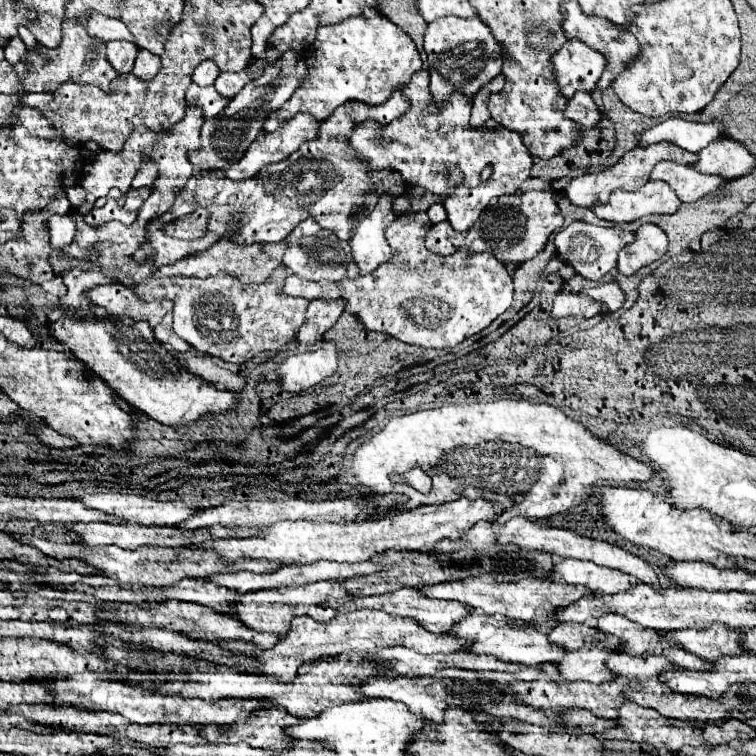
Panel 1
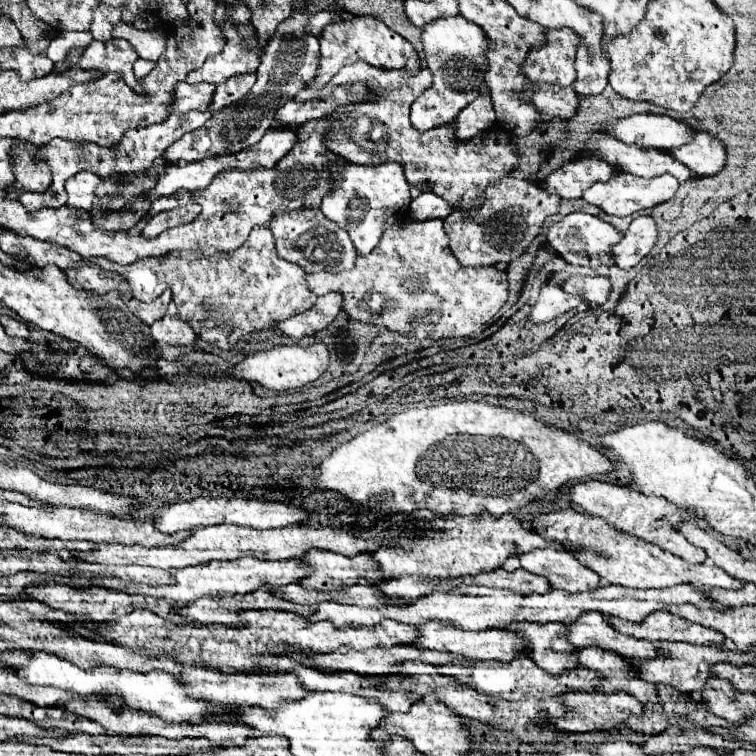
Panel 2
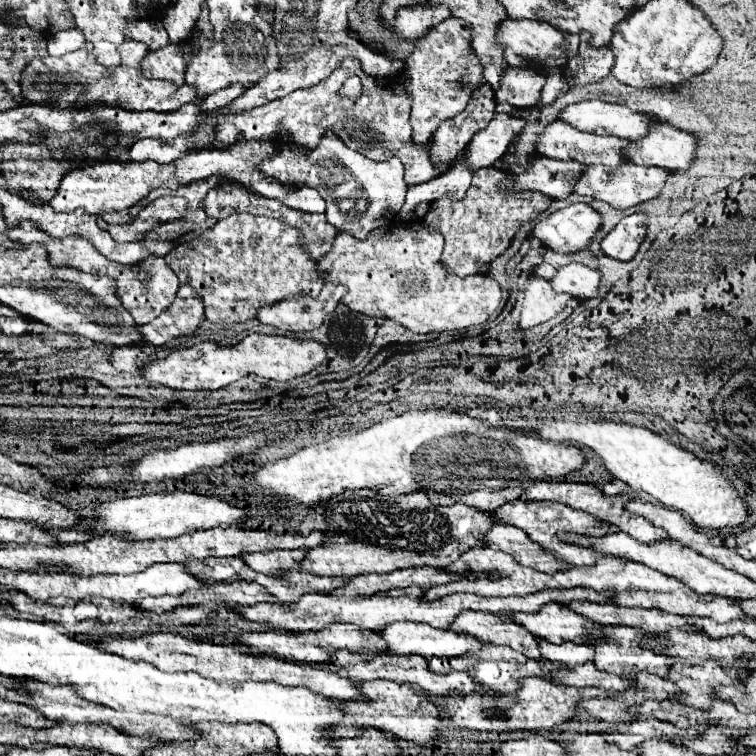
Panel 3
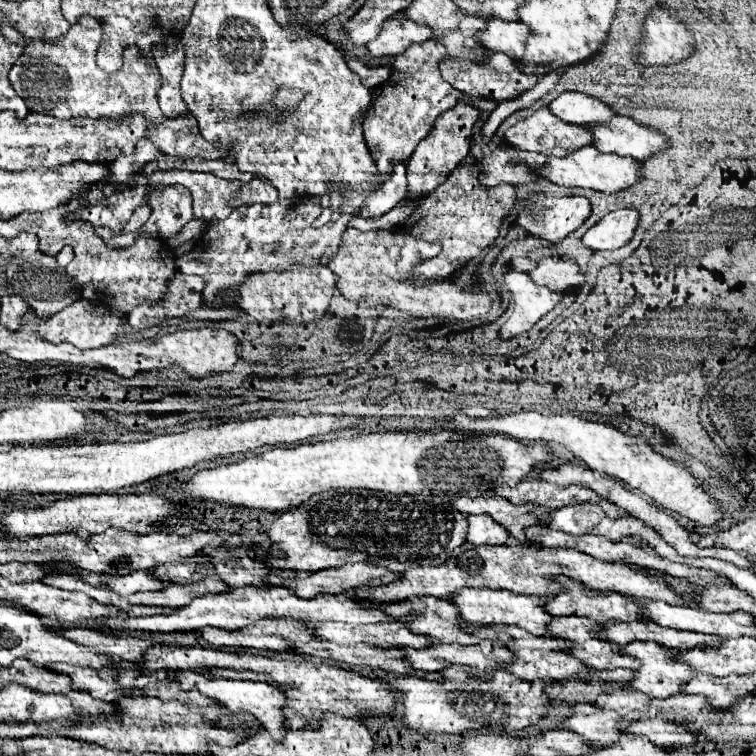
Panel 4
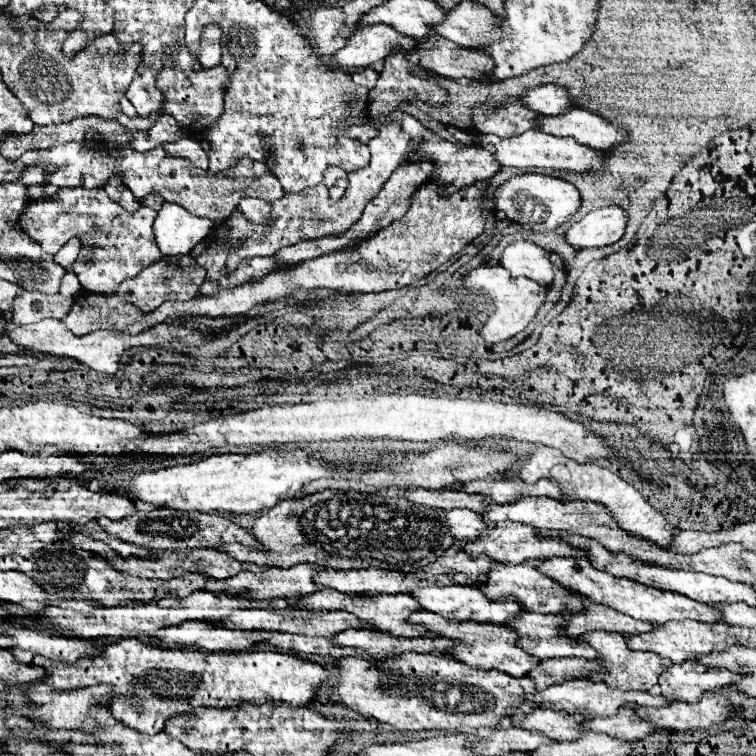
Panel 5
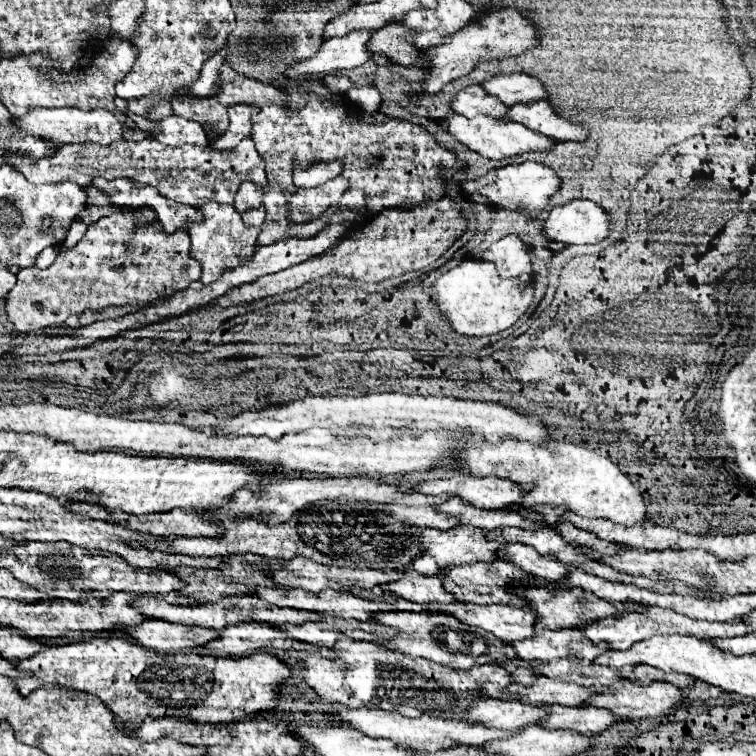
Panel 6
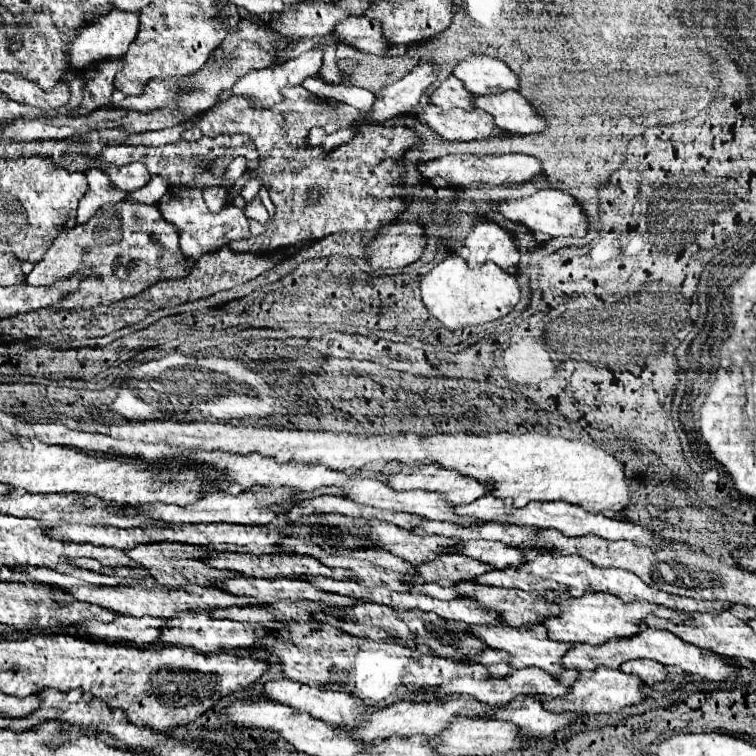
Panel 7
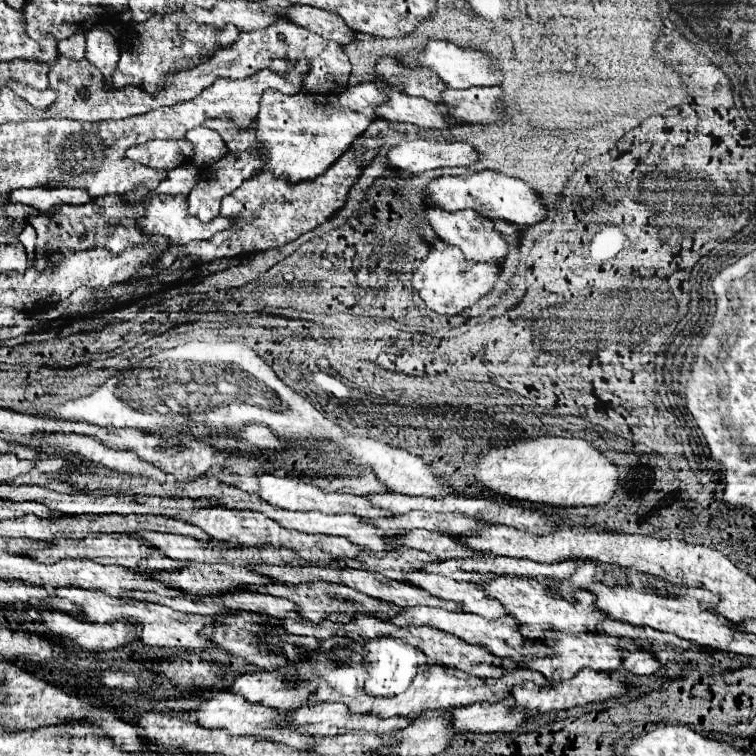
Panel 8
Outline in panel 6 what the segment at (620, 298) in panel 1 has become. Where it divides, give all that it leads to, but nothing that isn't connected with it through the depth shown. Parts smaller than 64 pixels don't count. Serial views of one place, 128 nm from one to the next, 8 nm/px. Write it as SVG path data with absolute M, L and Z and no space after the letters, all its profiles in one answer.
M504 236L496 240L486 252L482 252L482 260L494 262L502 278L532 274L528 246L518 236Z

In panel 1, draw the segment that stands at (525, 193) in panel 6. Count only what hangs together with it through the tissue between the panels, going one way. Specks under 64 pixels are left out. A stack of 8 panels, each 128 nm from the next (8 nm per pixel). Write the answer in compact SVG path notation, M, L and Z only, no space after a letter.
M572 222L570 226L562 228L560 232L556 232L554 244L558 254L562 256L564 262L568 262L578 274L582 274L588 280L600 280L604 274L612 272L616 268L616 260L618 260L618 252L630 244L634 240L632 232L624 232L620 228L602 228L602 226L594 226L588 222Z

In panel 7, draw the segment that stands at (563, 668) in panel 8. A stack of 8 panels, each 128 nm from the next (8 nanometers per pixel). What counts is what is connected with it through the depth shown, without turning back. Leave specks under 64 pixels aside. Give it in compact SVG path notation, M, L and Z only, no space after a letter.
M642 630L638 632L636 636L632 638L614 638L614 640L608 640L600 646L592 646L592 644L574 644L574 648L566 654L566 668L576 668L580 672L586 672L586 670L596 670L598 666L608 666L608 668L620 668L622 662L626 660L634 660L634 658L650 658L650 660L656 660L660 664L666 664L666 666L676 666L688 674L694 674L694 676L700 676L700 678L706 678L706 680L726 680L726 678L734 678L736 672L734 668L730 666L730 662L726 658L720 658L718 654L710 654L706 650L700 650L698 646L694 644L688 644L684 640L680 640L678 636L674 636L672 632L668 630Z

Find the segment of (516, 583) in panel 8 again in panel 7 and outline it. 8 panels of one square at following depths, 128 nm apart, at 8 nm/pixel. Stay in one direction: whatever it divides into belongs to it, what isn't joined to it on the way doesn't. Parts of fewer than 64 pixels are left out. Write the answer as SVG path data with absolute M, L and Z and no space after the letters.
M546 590L540 596L554 602L560 608L558 616L542 620L542 624L548 628L548 638L556 642L588 642L598 646L608 638L630 638L640 632L644 618L652 612L656 612L656 616L672 616L672 620L680 620L680 616L676 616L676 610L666 610L658 604L648 602L624 602L618 596L610 596L604 592L588 592L580 598L574 598L568 592Z

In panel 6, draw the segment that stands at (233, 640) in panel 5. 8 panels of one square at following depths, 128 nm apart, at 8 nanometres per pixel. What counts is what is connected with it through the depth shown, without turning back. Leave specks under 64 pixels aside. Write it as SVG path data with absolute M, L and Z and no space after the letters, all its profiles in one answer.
M146 618L138 626L122 626L130 638L138 644L152 648L156 652L176 652L184 648L196 648L196 644L206 644L216 632L200 626L182 626L166 620Z

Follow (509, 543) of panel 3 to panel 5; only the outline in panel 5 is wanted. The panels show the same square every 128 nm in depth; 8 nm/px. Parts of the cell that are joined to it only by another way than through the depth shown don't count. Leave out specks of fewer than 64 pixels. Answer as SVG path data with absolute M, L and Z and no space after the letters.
M442 510L442 522L456 540L476 540L476 536L488 528L476 512L468 510Z

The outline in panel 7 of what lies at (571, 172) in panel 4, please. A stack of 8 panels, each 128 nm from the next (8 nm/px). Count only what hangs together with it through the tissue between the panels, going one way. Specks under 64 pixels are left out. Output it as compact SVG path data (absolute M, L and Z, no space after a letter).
M434 104L424 106L422 112L414 114L422 124L430 126L436 134L444 140L478 140L478 138L492 138L498 134L506 134L496 124L492 124L492 116L474 108L450 108L442 110Z

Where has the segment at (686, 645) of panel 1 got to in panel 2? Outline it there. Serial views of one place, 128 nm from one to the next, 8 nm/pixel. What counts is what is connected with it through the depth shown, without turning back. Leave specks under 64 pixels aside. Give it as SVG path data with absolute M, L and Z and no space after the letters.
M652 612L642 622L628 622L628 620L620 620L616 616L608 616L608 624L612 624L612 628L616 628L618 632L622 632L626 636L634 634L636 638L646 638L646 640L680 640L680 642L690 642L690 644L698 644L698 646L714 646L714 644L724 642L722 632L718 632L714 628L704 628L690 620L678 618L670 612Z

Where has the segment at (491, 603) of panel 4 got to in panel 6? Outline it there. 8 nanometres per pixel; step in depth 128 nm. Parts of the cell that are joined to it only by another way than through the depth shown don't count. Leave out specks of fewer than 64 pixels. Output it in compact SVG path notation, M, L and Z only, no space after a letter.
M412 564L394 570L400 580L396 582L388 582L384 584L384 588L396 596L402 596L410 602L418 602L418 604L426 604L426 602L456 602L452 600L452 596L448 596L448 592L444 592L440 578L438 576L426 576L420 574L412 568Z

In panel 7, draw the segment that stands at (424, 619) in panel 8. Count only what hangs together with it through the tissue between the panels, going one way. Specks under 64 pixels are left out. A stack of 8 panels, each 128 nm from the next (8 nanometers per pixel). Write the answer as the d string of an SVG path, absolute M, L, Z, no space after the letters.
M468 624L466 632L470 636L474 636L474 638L482 640L490 648L506 650L510 654L510 666L512 668L530 668L530 666L536 666L536 668L546 670L552 676L556 676L556 674L560 674L564 670L564 666L562 666L560 660L572 648L572 644L560 644L560 642L548 640L546 628L542 624L538 624L534 628L526 628L526 626L512 628L512 626L478 626L478 624Z

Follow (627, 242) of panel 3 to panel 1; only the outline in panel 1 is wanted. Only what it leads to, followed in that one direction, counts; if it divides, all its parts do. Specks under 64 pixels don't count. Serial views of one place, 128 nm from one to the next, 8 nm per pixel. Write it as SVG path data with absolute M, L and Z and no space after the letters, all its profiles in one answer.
M642 224L634 232L634 242L622 248L618 258L618 272L624 276L636 274L642 266L658 260L668 248L668 238L664 230L656 224Z

